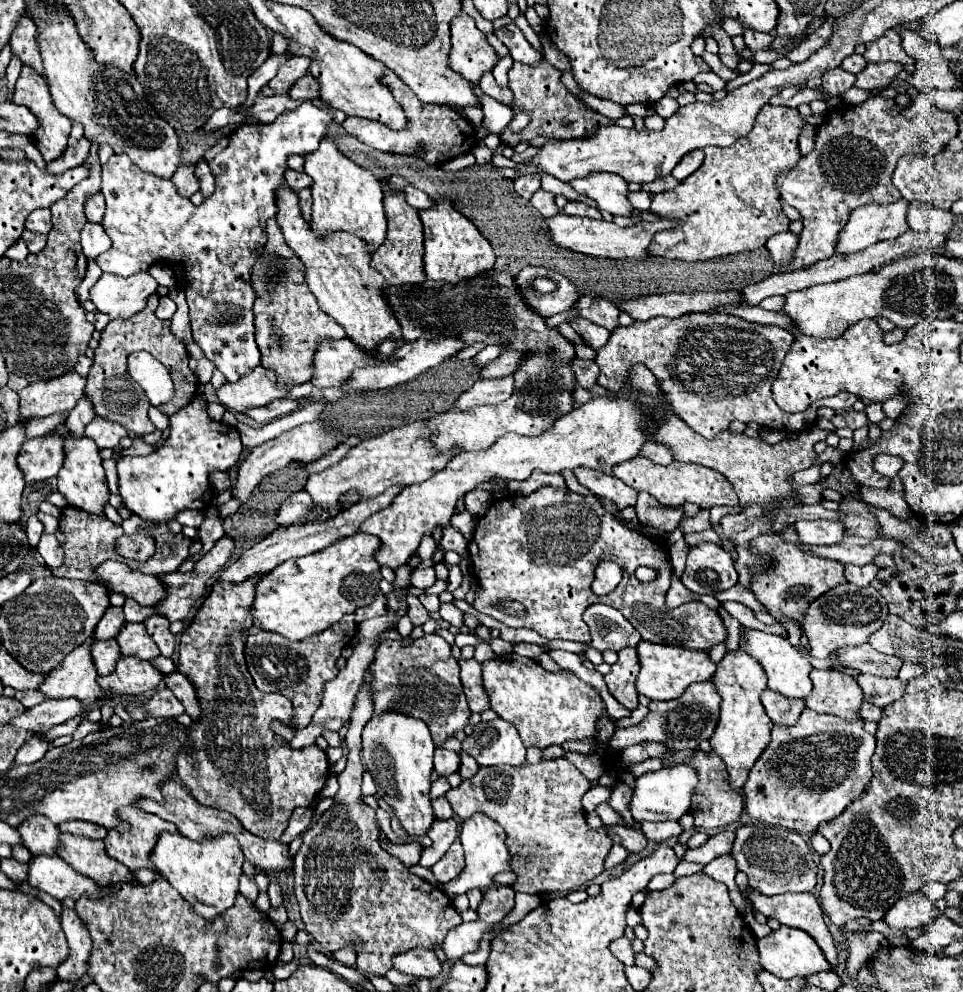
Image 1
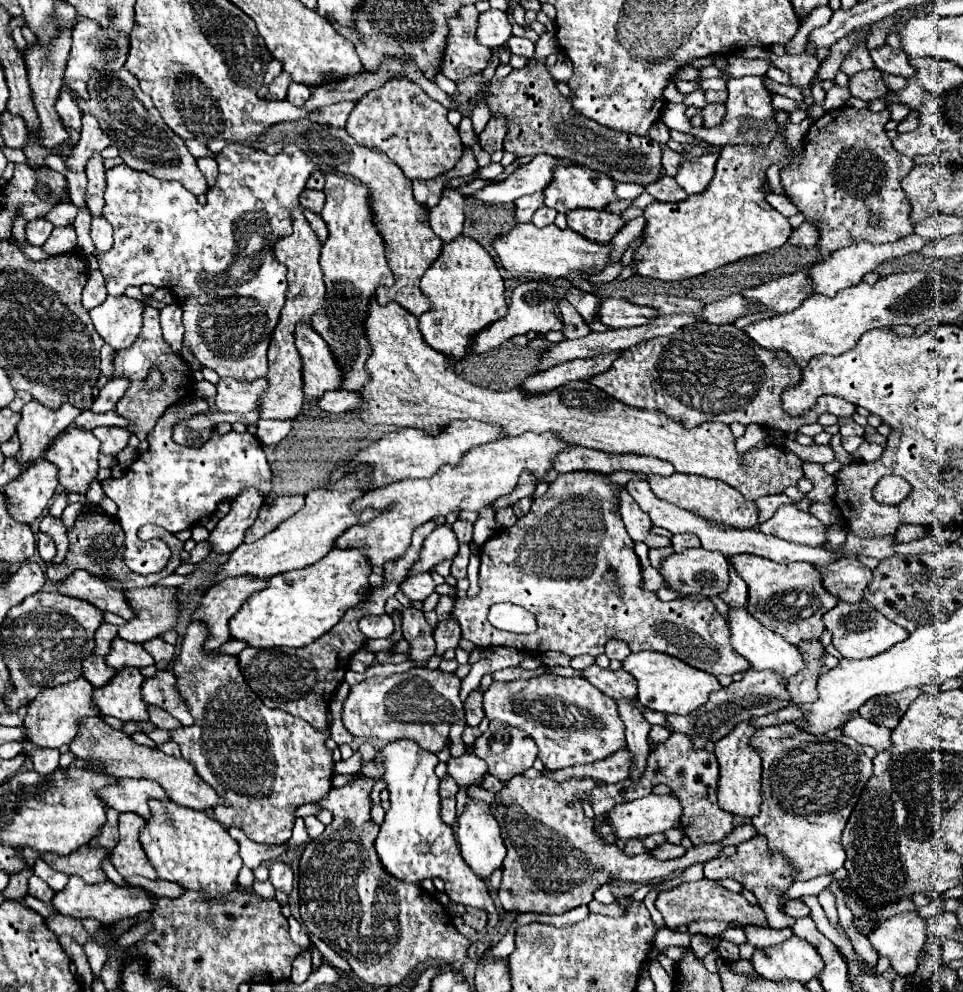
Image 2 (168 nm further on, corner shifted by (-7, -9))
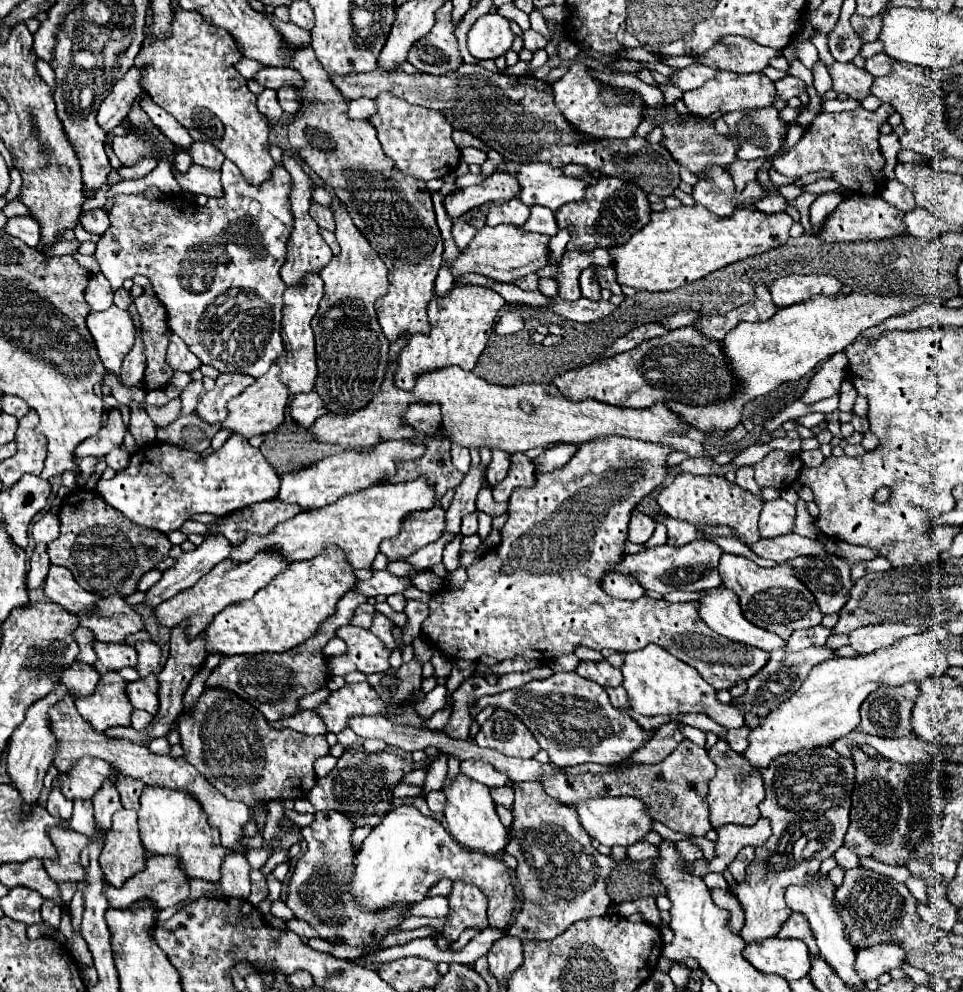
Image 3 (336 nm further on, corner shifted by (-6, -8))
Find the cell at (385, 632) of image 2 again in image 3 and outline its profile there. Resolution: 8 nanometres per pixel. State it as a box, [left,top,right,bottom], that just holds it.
[350,603,374,629]

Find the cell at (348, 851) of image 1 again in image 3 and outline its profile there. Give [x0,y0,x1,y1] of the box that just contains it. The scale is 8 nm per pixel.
[286,811,406,945]

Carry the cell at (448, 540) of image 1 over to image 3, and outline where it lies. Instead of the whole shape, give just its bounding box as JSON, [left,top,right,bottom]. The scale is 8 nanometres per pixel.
[462,513,478,535]

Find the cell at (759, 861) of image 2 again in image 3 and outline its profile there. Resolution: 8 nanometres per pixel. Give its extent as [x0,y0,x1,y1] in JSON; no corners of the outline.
[728,847,754,881]

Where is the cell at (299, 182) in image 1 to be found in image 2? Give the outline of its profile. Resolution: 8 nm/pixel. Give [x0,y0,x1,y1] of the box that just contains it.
[301,190,325,212]

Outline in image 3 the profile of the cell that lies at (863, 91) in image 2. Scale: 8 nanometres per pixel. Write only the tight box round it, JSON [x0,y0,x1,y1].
[828,63,874,101]

